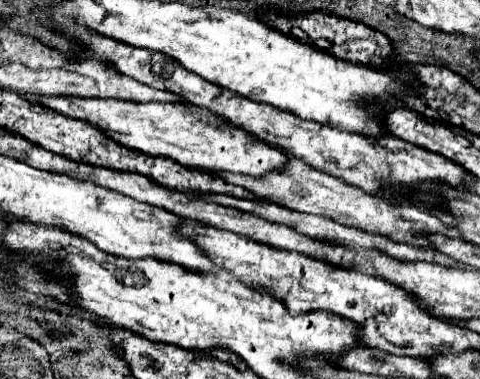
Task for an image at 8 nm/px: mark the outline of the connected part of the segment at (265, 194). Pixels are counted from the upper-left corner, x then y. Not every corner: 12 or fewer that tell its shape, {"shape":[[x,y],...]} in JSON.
{"shape":[[290,157],[260,177],[210,171],[292,211],[394,241],[444,231],[432,213],[368,195]]}

